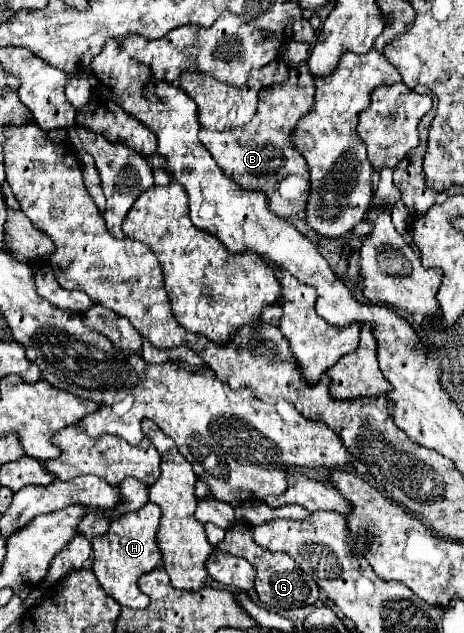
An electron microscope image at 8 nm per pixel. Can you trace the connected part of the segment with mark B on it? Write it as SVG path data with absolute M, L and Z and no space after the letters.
M306 61L290 69L286 83L278 83L260 91L260 103L256 117L244 125L230 131L200 131L200 141L216 159L218 167L242 189L262 191L268 197L270 209L280 217L298 215L306 207L308 199L308 165L304 157L294 149L290 141L290 131L296 127L298 119L312 109L314 97L314 77L310 77Z

